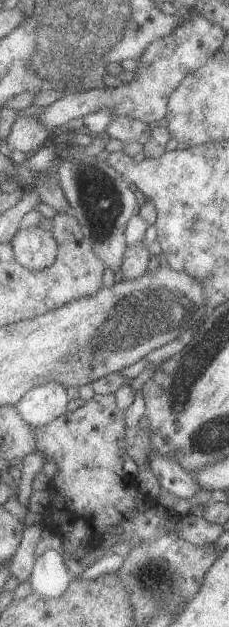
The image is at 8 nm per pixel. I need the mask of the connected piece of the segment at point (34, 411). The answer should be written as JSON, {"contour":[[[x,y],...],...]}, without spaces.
{"contour":[[[52,382],[34,388],[16,406],[21,417],[33,429],[44,427],[67,412],[69,405],[68,389]]]}

